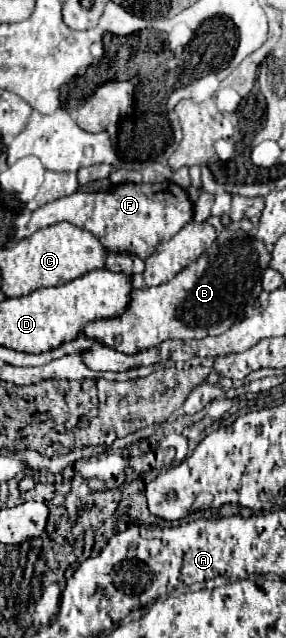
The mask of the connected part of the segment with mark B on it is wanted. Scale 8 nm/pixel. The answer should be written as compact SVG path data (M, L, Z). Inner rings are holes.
M224 228L204 256L162 286L132 290L130 306L122 316L88 324L84 336L96 338L122 354L142 352L164 340L218 336L240 322L246 314L246 306L258 300L262 292L262 274L268 268L270 258L266 246L254 236L242 230L230 232Z

